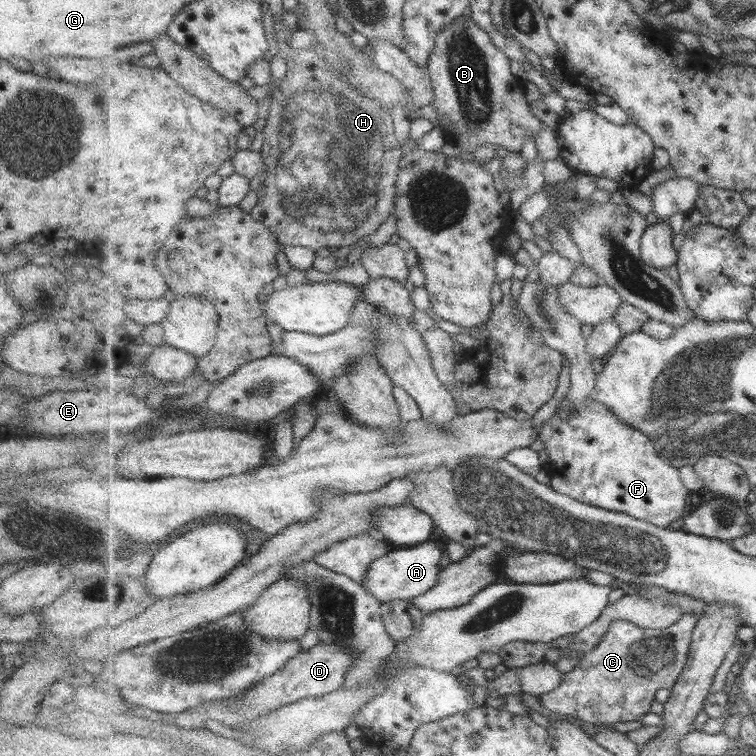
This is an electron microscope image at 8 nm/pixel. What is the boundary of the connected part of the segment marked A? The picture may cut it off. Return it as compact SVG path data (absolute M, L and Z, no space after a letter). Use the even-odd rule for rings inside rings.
M427 541L404 548L405 550L391 550L387 556L378 558L370 566L363 586L382 603L392 600L412 601L439 584L442 571L441 560L443 560L441 546L437 542Z

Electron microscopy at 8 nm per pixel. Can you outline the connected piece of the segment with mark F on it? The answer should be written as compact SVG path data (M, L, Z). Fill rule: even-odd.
M538 278L523 284L517 303L522 312L530 319L531 324L537 330L543 342L562 352L568 357L570 365L570 386L567 395L563 398L556 414L542 424L539 440L545 446L545 453L553 464L551 472L553 477L550 486L561 494L568 494L588 505L595 505L602 509L629 514L629 517L651 522L654 526L669 529L675 523L683 519L687 510L687 496L690 490L685 486L680 475L680 470L673 464L668 464L657 452L656 444L647 434L635 427L623 423L613 411L605 407L603 403L597 403L592 398L597 388L597 372L593 370L592 356L588 353L588 338L583 336L582 322L569 311L564 309L560 297L560 286L553 286L543 279ZM569 410L577 410L577 417L569 419Z

